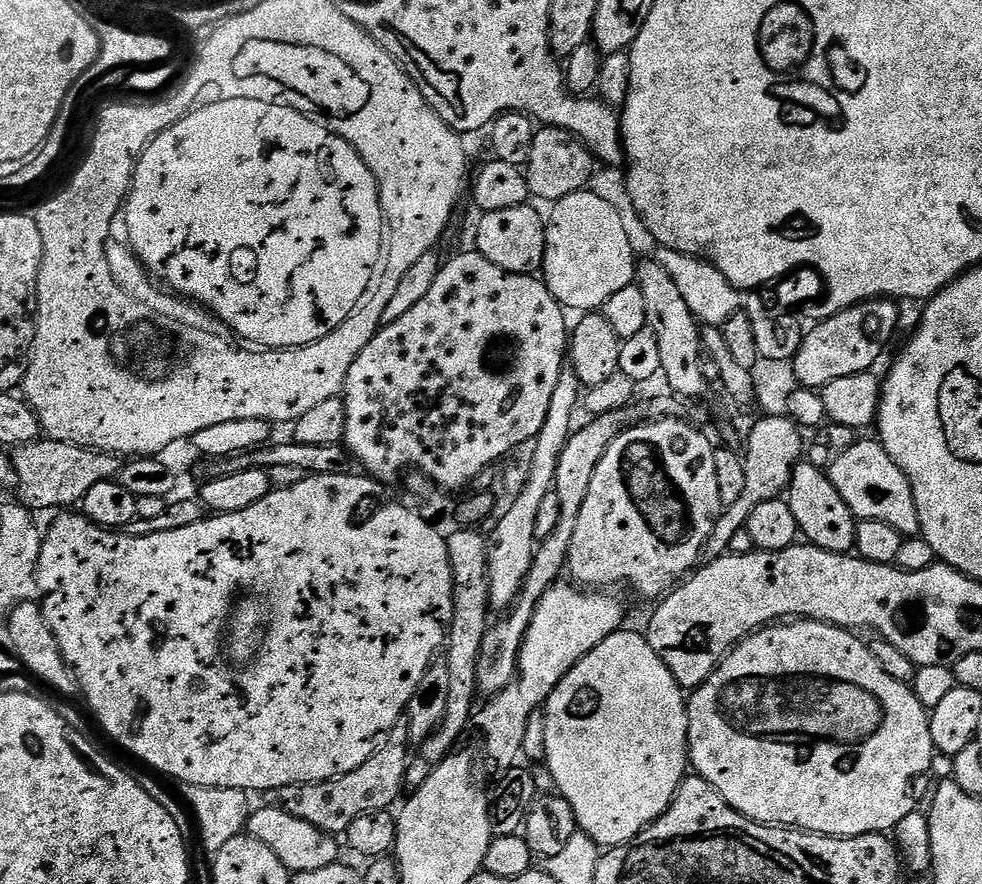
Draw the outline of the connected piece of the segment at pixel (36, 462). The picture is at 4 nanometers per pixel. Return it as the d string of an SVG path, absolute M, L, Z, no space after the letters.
M41 438L35 444L19 445L11 453L16 482L15 491L20 491L19 503L41 514L47 508L68 510L79 505L93 486L98 482L117 479L122 467L121 457L111 452L97 452L94 448L83 448L66 442Z

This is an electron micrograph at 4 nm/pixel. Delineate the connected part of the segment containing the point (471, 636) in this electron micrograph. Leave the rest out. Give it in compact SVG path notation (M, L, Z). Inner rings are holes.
M461 527L453 536L447 537L448 557L452 567L452 585L454 586L454 614L448 627L446 641L446 670L450 670L450 699L446 701L444 721L419 745L420 752L411 757L408 773L404 779L409 789L415 790L430 778L430 774L447 758L449 752L457 747L456 739L464 732L474 716L472 699L478 693L478 658L482 650L482 638L486 638L490 621L490 586L488 585L488 542L485 533L471 527Z

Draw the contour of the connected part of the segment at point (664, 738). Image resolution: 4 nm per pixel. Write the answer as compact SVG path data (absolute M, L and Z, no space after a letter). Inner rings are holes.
M621 630L610 634L606 642L598 642L582 662L558 682L554 694L550 694L548 703L544 705L544 721L546 722L546 754L543 763L554 776L557 782L559 795L563 796L564 801L572 807L576 815L576 822L581 833L584 833L599 846L605 849L618 848L622 844L630 844L635 840L636 835L645 832L646 829L672 804L676 796L676 791L680 788L680 783L684 781L685 776L690 772L690 761L688 758L688 701L686 699L685 689L680 687L680 683L670 674L666 662L654 654L654 646L650 646L647 635L636 632Z

